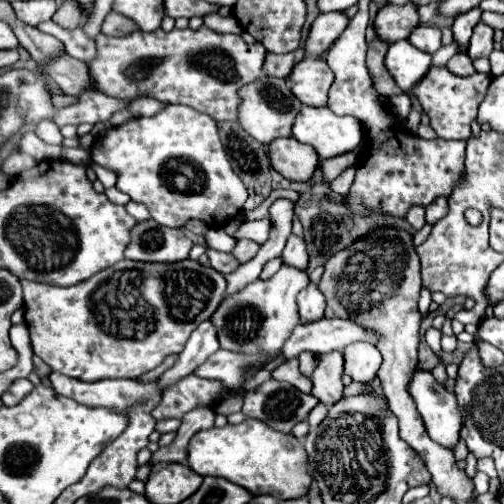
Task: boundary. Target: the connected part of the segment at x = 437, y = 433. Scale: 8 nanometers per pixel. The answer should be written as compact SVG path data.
M421 368L409 380L409 394L417 404L429 436L441 446L453 448L459 442L457 434L461 430L461 412L455 394L447 392L429 370Z

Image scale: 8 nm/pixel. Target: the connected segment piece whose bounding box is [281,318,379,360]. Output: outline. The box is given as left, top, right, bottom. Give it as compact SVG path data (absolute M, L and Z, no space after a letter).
M323 318L311 324L299 324L291 332L289 340L283 344L281 356L285 360L297 358L301 352L311 352L319 356L333 350L343 350L353 342L367 342L377 346L379 334L375 330L355 324L353 320Z

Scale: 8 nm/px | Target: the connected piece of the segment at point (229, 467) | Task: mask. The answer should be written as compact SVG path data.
M245 418L241 424L225 424L223 428L213 426L209 430L197 432L187 448L187 466L201 476L211 476L211 474L221 476L233 480L235 484L241 484L253 494L271 494L277 500L299 498L305 492L309 492L311 486L311 476L307 472L307 454L301 440L297 440L293 434L277 432L269 428L265 422L253 418Z

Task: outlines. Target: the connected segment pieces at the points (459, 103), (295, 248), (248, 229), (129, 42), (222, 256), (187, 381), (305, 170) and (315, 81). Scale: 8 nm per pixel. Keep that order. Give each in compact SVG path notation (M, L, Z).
M431 68L427 76L413 88L413 94L419 98L423 110L427 112L431 126L437 136L445 140L467 140L471 136L471 120L477 116L477 106L483 102L485 92L493 80L493 74L475 72L467 78L451 74L447 68Z
M295 234L289 236L287 246L285 246L285 250L283 250L283 260L285 260L287 264L295 266L295 268L301 268L301 270L307 268L307 260L309 260L309 256L307 256L305 242L303 242L301 236L295 236Z
M267 218L255 220L255 222L243 222L243 224L239 226L239 230L233 234L233 238L235 238L235 240L249 238L249 240L253 240L253 242L257 242L257 244L263 244L263 242L267 240L267 236L269 236L269 228L271 228L271 224L269 224Z
M205 24L197 30L173 28L165 32L135 30L123 38L97 34L97 56L87 64L93 88L101 94L131 100L149 96L163 104L185 104L209 114L213 120L237 120L239 90L261 76L263 44L245 44L239 34L217 34Z
M207 250L207 256L209 256L209 264L221 274L229 274L229 272L233 272L233 268L239 266L239 262L231 254L225 254L225 252Z
M187 376L175 386L167 388L161 396L161 402L153 408L153 418L183 418L185 412L193 410L199 404L211 406L221 398L221 384L215 380L205 380L199 376Z
M293 136L273 140L269 158L271 166L293 182L307 182L315 174L319 164L317 152L313 152L313 148L309 148L307 144L297 142Z
M303 58L291 72L291 90L307 106L325 106L329 100L329 88L333 84L333 72L323 58Z

